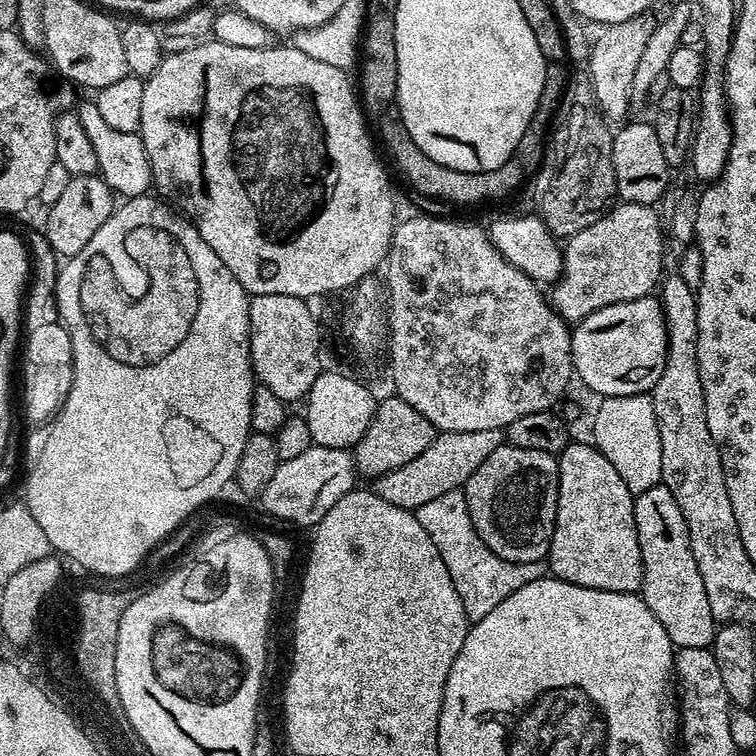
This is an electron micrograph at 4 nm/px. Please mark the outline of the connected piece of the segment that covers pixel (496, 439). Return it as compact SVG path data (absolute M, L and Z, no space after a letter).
M501 429L494 430L462 430L461 432L442 432L437 434L434 442L418 454L411 462L406 462L406 466L398 466L398 470L390 470L390 474L379 477L375 481L374 490L390 506L415 510L426 506L426 502L439 498L442 494L450 494L463 489L464 483L498 450L500 445L505 443L506 436Z

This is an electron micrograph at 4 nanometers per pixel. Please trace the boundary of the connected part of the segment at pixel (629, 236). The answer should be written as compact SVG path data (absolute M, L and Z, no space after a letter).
M620 202L592 226L567 238L562 248L564 266L550 292L550 303L561 318L579 322L594 310L602 310L602 306L653 295L665 271L666 228L660 225L656 211L646 204Z

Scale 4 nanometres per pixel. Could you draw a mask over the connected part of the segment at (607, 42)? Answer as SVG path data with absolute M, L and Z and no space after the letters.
M652 14L638 18L630 18L621 24L609 24L599 29L600 37L592 44L592 53L588 56L586 73L592 81L597 106L609 121L623 121L628 112L628 100L632 96L634 70L642 55L646 42L650 42L650 34L656 29L658 20Z

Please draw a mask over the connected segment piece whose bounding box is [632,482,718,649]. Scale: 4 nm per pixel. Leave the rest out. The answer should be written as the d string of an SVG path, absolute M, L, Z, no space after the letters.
M661 482L639 493L632 505L644 567L642 599L646 606L650 606L650 614L662 622L662 630L666 630L677 649L712 648L718 621L710 610L710 598L706 598L706 586L702 586L702 574L698 574L694 550L690 550L686 518L682 518L674 494Z

